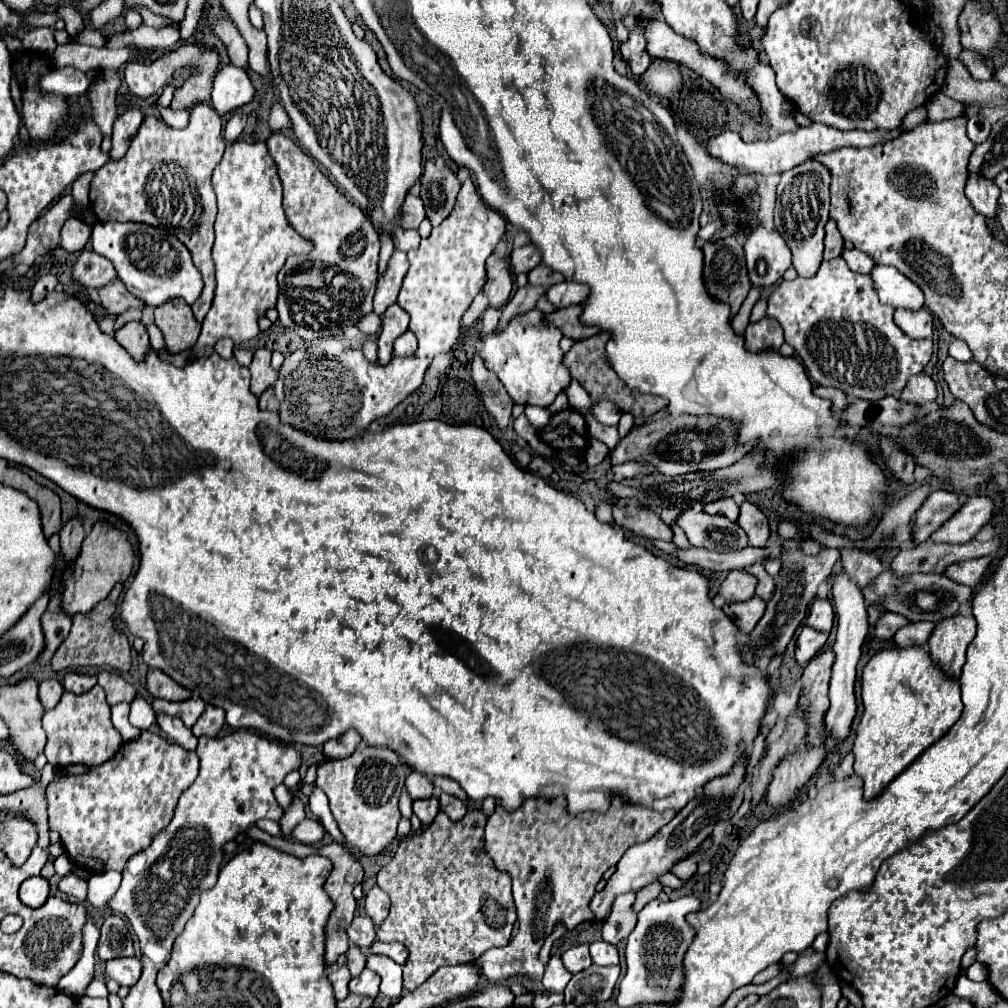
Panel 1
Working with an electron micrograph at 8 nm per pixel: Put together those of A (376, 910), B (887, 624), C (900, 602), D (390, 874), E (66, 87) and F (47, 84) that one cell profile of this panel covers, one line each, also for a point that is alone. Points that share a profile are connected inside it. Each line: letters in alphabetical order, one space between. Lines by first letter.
A
B
C
D
E F

